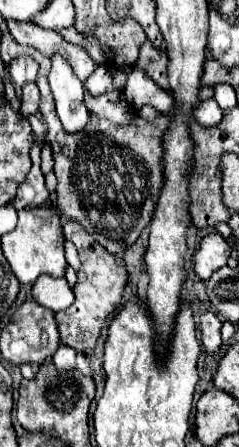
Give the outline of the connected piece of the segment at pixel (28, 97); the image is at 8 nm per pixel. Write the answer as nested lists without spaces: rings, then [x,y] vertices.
[[[28,82],[22,86],[22,98],[20,98],[20,114],[24,120],[34,116],[40,106],[40,92],[34,82]]]

